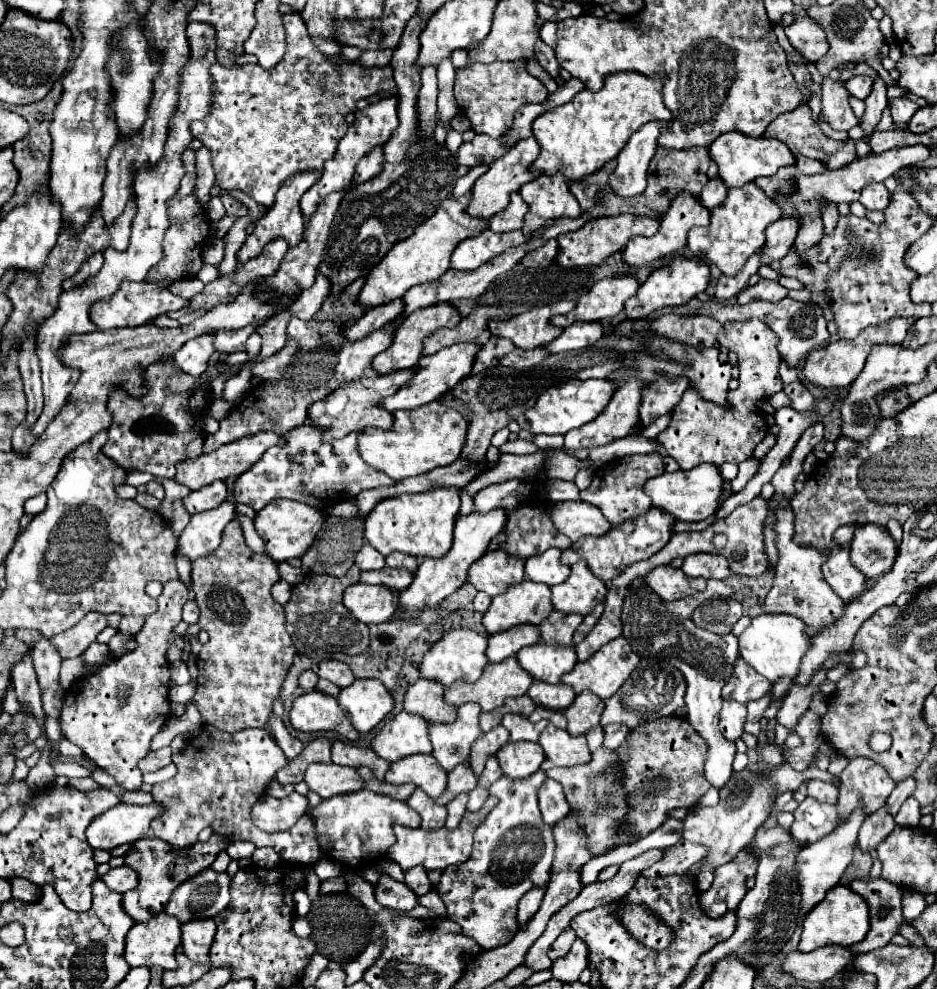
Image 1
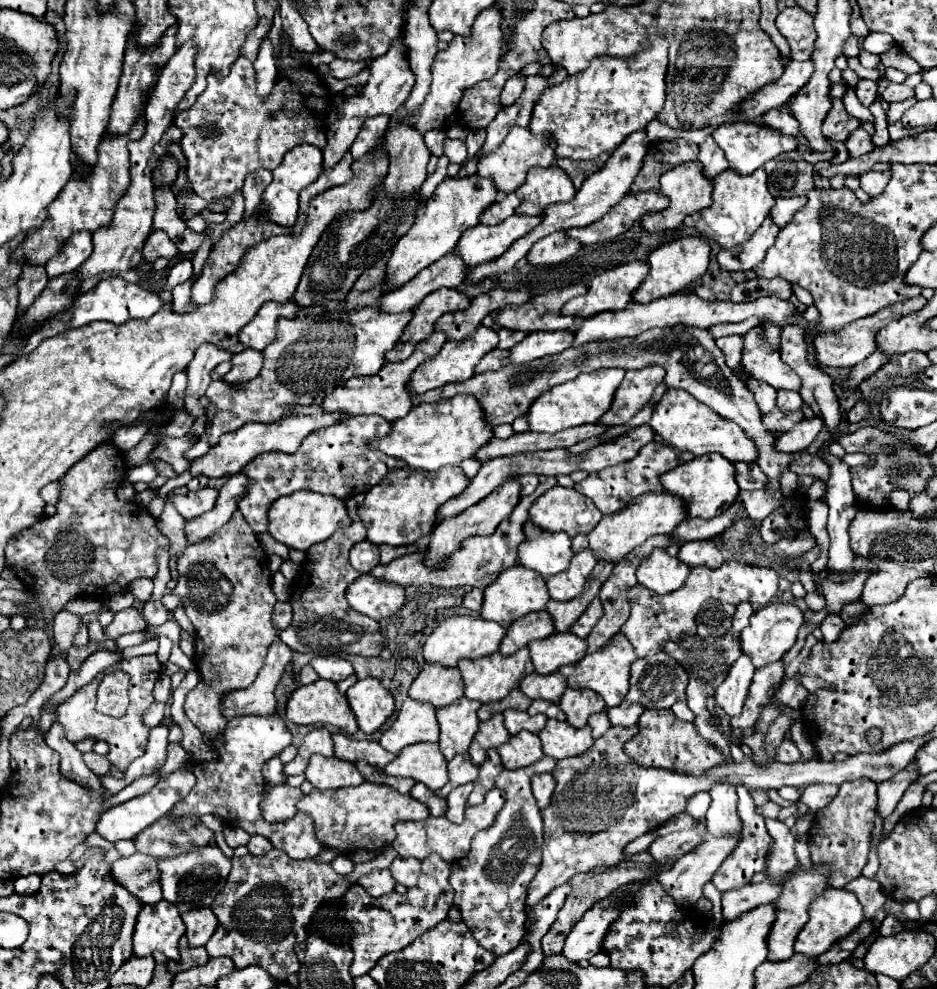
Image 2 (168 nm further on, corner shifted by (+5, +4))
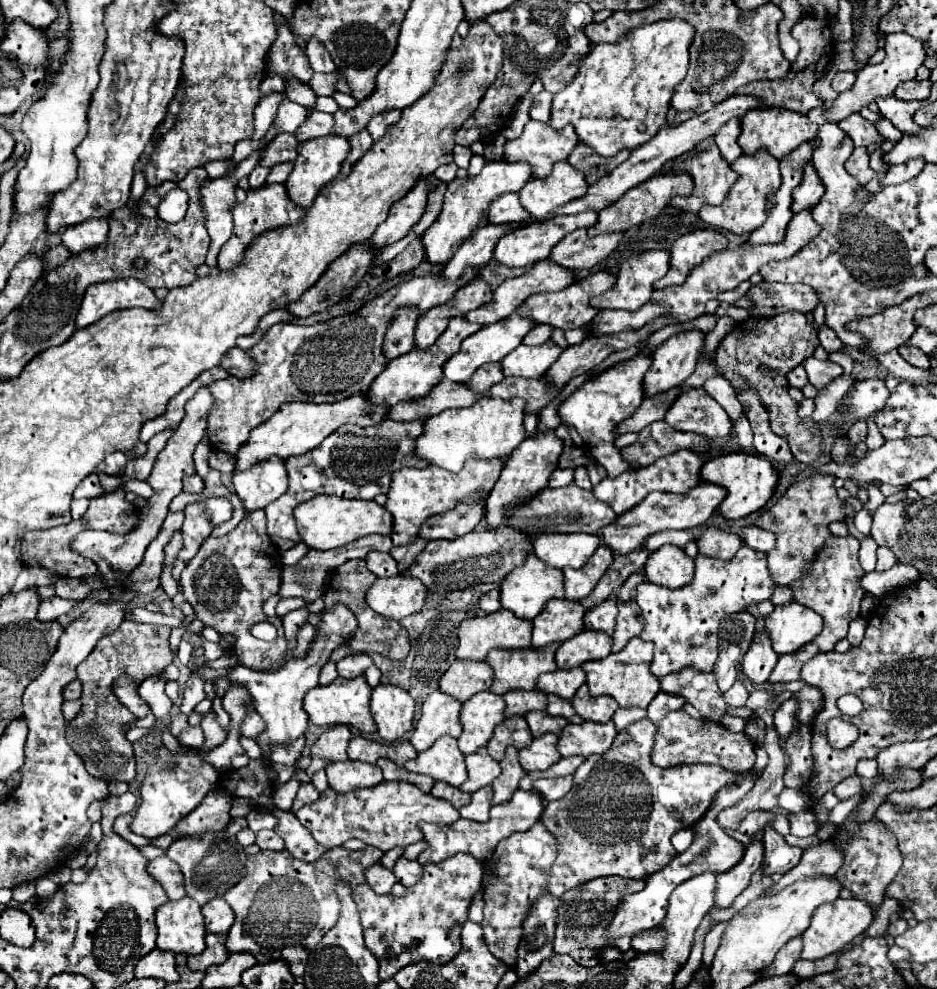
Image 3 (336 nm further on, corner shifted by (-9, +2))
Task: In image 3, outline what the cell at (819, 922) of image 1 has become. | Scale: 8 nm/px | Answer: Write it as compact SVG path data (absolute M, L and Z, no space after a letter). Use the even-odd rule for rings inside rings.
M836 899L834 903L824 903L814 911L810 927L802 933L804 949L802 959L824 959L836 951L842 951L848 943L854 941L854 937L862 935L872 923L872 909L868 903L862 903L862 899Z

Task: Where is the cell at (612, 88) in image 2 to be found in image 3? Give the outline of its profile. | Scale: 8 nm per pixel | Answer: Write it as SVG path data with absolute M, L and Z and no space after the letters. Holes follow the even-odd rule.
M670 19L632 29L614 45L596 45L574 81L554 95L550 125L556 131L572 125L578 139L602 157L612 157L622 149L632 151L650 141L666 125L674 87L686 77L692 37L692 25Z

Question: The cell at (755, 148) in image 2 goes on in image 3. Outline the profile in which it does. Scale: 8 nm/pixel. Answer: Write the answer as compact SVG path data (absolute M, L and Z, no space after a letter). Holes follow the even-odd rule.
M754 109L754 111L748 111L746 117L742 117L740 125L742 125L742 131L738 137L738 145L742 147L742 151L746 155L756 155L758 151L766 149L776 159L784 159L786 155L790 155L790 151L794 151L796 147L800 147L806 141L816 139L816 135L818 135L818 125L810 123L806 119L806 115L794 113L794 111Z

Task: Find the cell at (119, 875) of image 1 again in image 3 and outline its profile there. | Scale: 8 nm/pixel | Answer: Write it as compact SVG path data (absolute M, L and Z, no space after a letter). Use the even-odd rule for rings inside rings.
M162 855L154 861L150 861L148 871L158 883L162 883L170 901L178 901L186 895L184 893L184 877L180 873L180 867L168 855Z

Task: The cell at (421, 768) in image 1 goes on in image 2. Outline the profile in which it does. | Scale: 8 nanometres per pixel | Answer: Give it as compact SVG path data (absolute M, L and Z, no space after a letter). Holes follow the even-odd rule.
M416 743L402 749L396 761L384 767L384 773L396 777L412 777L428 785L430 789L440 789L448 781L446 759L440 753L438 743Z

